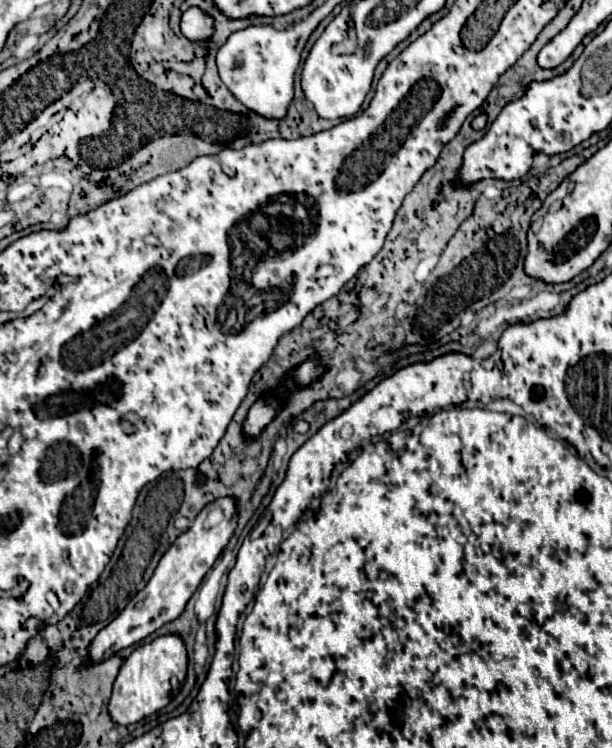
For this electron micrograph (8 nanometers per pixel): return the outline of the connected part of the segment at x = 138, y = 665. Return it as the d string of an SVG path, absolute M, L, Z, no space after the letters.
M166 634L160 636L156 640L152 640L150 644L142 644L138 646L128 660L122 664L116 682L114 682L114 690L108 702L108 714L116 724L134 724L154 712L158 712L160 708L164 708L170 698L172 698L172 680L180 680L180 684L186 678L186 666L188 666L188 656L186 656L186 648L184 642L180 640L180 636L176 634Z

